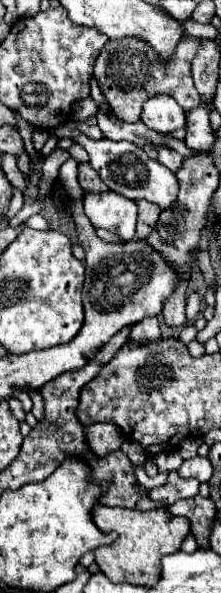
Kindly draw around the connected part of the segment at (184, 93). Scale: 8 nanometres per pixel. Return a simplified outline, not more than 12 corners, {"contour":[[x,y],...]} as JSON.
{"contour":[[196,38],[168,64],[144,40],[108,40],[94,78],[114,114],[138,122],[142,104],[172,96],[200,104],[190,70]]}

